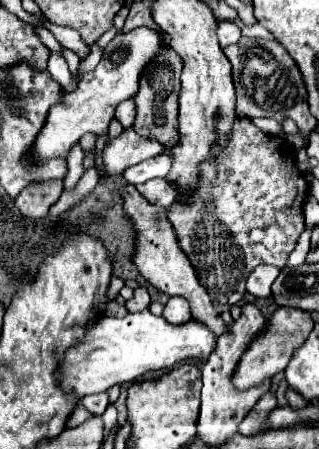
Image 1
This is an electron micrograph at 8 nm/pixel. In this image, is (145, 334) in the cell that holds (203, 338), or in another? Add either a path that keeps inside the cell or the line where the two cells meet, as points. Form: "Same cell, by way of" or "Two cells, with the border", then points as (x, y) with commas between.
Same cell, by way of (181, 334)

